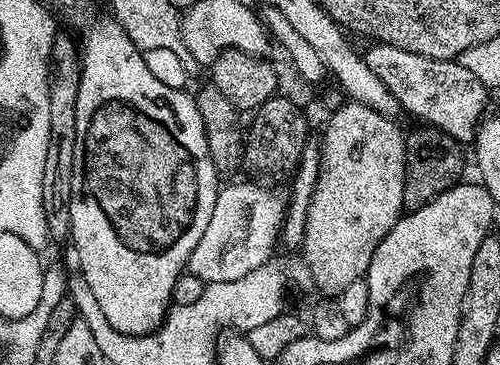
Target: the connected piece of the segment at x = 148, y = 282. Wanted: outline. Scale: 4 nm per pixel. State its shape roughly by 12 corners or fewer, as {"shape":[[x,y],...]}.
{"shape":[[81,37],[69,241],[154,332],[221,181],[191,93]]}

